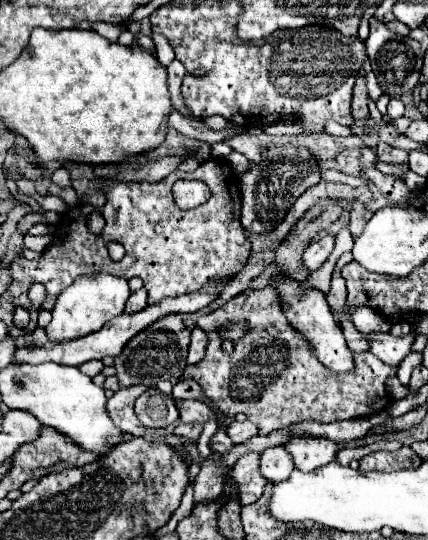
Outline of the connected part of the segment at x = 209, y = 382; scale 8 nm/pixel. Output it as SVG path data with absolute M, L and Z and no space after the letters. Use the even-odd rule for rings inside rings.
M272 286L234 296L216 312L200 316L198 326L204 328L210 342L204 360L188 366L184 378L198 382L204 396L210 398L224 416L234 418L238 412L244 412L248 420L256 424L260 436L306 420L330 424L388 410L390 396L386 392L386 378L394 376L396 368L384 364L374 354L356 354L356 370L332 374L316 360L306 340L302 340L302 334L290 328L282 314L276 288ZM232 320L242 320L246 324L246 334L234 342L232 354L226 354L222 350L220 324Z

